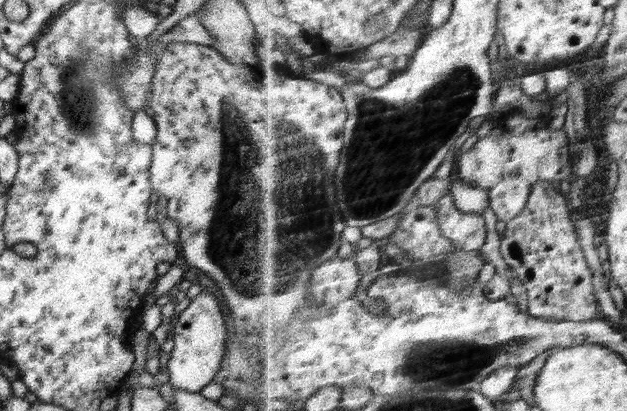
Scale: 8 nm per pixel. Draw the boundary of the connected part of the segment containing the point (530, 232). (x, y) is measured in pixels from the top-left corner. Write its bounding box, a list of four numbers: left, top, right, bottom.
[502,181,599,321]

